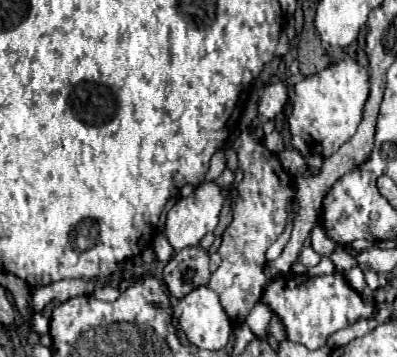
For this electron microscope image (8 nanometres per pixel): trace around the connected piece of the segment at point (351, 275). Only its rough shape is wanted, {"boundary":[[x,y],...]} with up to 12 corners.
{"boundary":[[360,267],[346,273],[348,283],[359,293],[373,296]]}

